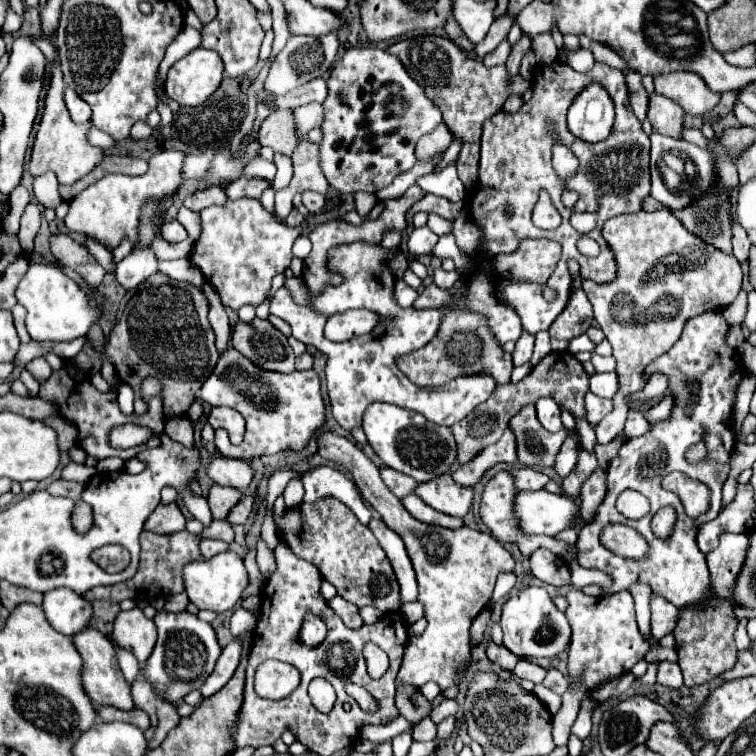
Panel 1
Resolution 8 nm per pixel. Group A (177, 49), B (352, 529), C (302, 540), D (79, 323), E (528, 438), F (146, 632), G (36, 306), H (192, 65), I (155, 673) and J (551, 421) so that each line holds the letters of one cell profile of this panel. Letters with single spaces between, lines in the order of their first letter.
A
B C
D G
E
F
H
I
J

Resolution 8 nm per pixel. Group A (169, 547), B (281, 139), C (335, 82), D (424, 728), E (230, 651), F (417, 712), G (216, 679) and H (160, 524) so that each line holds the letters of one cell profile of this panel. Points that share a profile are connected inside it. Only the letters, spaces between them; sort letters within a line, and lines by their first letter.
A
B
C
D
E G
F
H

